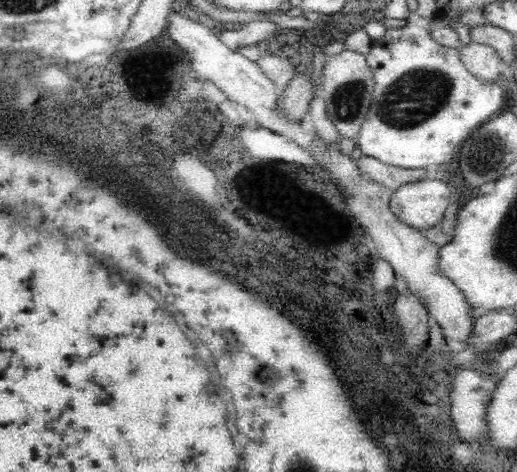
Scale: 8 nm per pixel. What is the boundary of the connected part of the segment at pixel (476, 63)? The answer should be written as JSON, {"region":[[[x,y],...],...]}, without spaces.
{"region":[[[472,41],[471,46],[463,46],[460,51],[461,60],[473,75],[477,76],[483,82],[494,82],[499,79],[501,71],[499,70],[500,59],[490,47],[479,45]]]}

